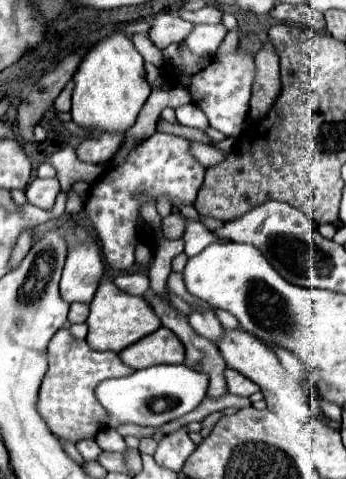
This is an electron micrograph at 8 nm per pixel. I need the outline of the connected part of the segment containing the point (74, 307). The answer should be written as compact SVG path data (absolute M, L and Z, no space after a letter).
M71 304L69 322L85 322L89 316L89 304Z

